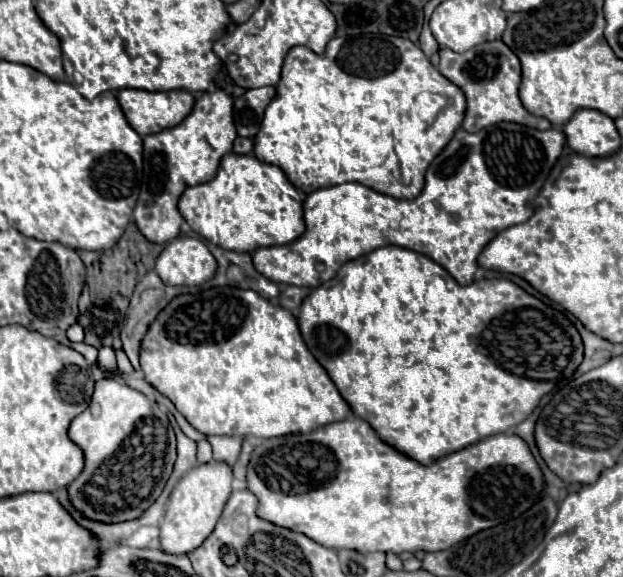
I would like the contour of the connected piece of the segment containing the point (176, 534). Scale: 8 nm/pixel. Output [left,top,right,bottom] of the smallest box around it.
[160,462,232,554]

